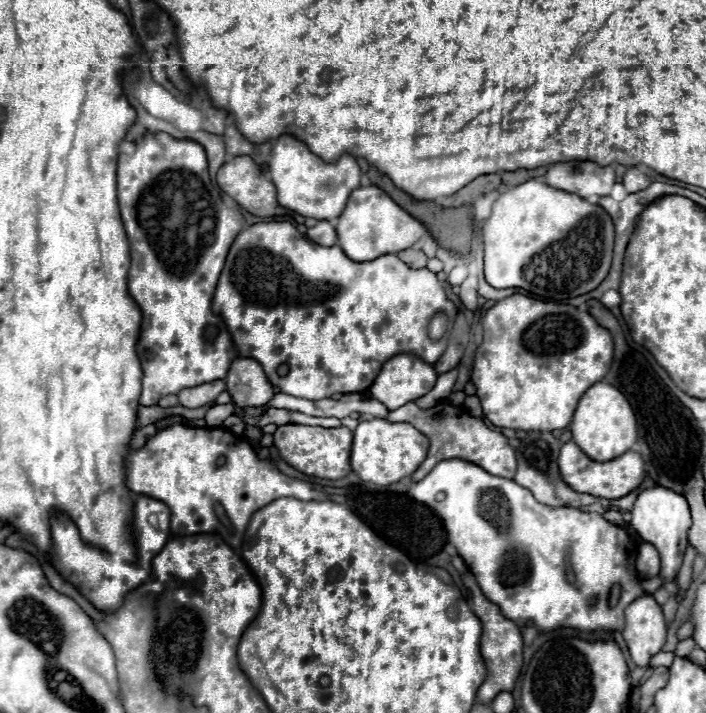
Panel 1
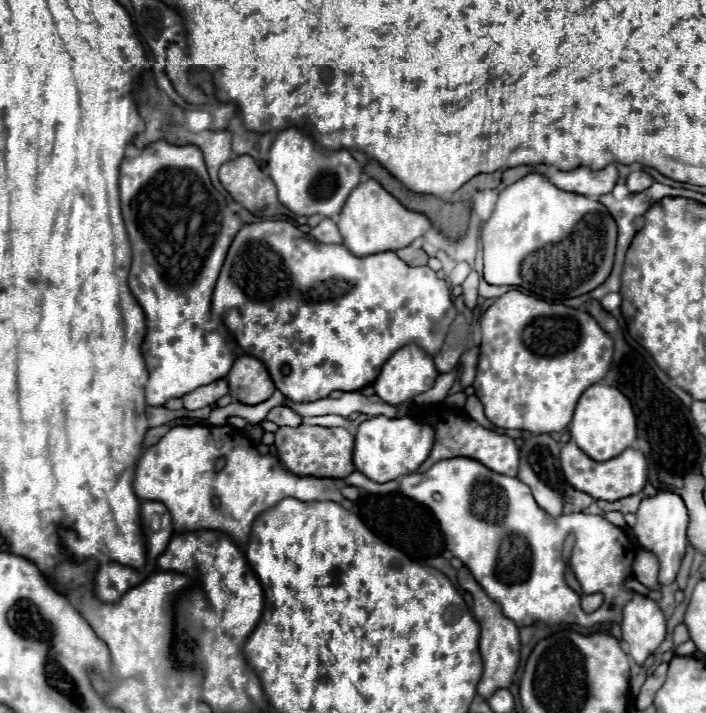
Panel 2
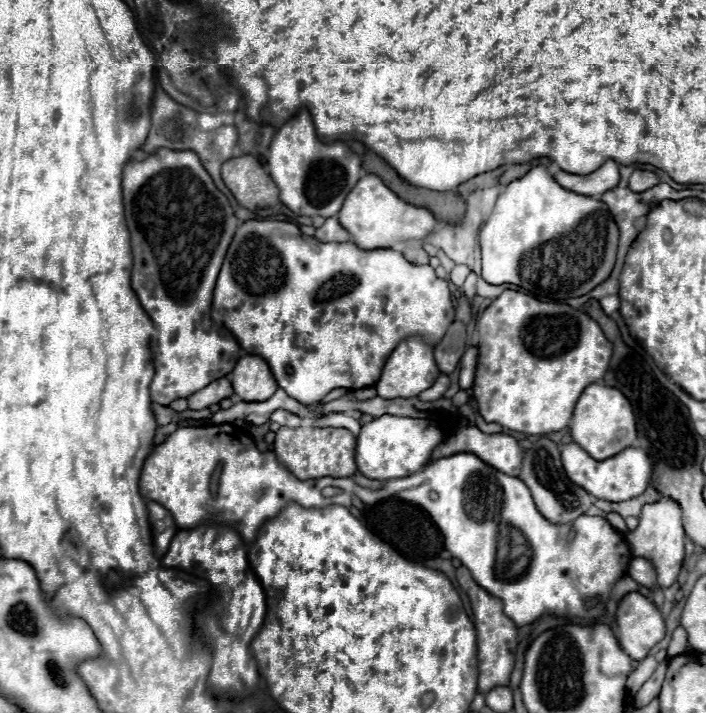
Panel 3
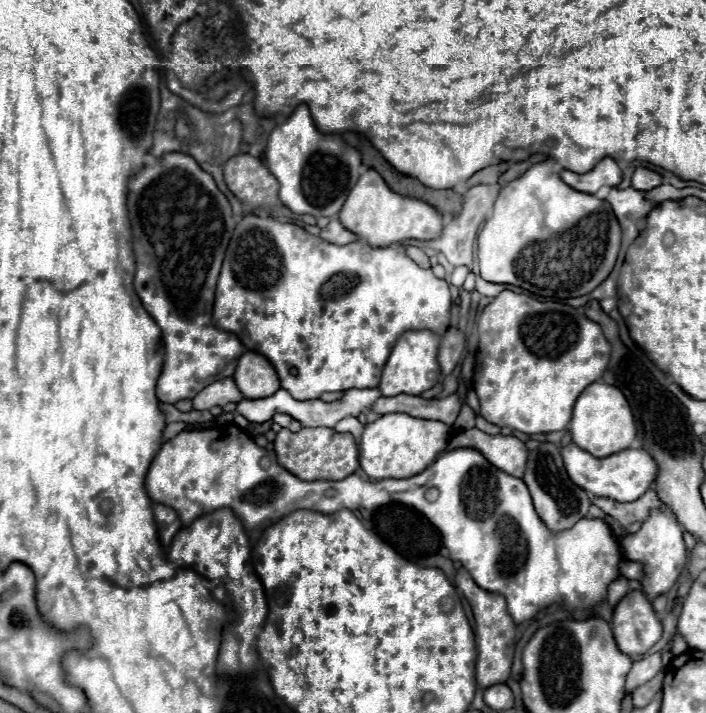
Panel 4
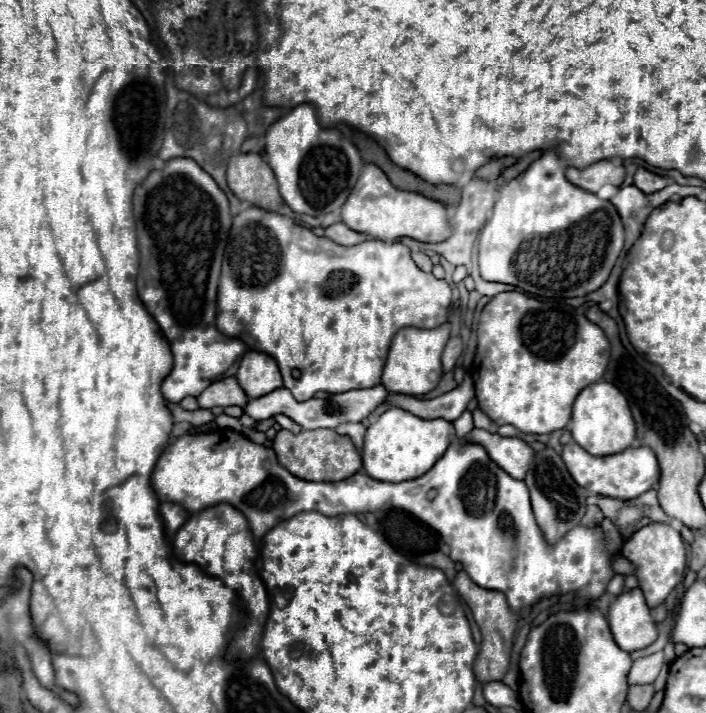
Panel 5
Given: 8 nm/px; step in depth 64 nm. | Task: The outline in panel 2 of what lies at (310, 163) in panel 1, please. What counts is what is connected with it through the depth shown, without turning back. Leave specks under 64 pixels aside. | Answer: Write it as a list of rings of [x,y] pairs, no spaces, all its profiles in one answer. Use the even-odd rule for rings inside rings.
[[[288,128],[286,132],[280,132],[270,148],[268,154],[268,174],[274,180],[276,188],[278,188],[278,200],[292,210],[298,216],[322,216],[322,218],[332,218],[336,214],[340,214],[346,198],[350,196],[350,192],[360,184],[360,176],[362,176],[362,168],[360,164],[352,158],[352,154],[348,150],[338,150],[332,154],[322,154],[322,150],[318,150],[314,146],[314,142],[310,140],[308,134],[304,134],[298,128]]]

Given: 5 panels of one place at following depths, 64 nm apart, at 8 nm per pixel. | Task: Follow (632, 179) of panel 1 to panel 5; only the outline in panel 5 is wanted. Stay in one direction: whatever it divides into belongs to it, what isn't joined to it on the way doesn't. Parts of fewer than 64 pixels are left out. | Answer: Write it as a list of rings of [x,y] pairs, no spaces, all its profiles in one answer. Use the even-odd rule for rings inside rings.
[[[638,168],[636,174],[634,174],[634,186],[640,188],[642,192],[650,194],[650,192],[656,192],[656,190],[662,190],[666,186],[666,178],[658,176],[658,174],[652,174],[644,168]]]

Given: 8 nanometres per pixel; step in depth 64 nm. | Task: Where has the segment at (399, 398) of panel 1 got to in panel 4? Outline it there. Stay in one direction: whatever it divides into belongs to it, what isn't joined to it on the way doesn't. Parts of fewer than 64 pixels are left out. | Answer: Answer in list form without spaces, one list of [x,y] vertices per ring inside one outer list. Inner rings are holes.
[[[404,332],[396,346],[390,352],[390,358],[384,366],[382,372],[382,380],[380,380],[380,392],[382,396],[398,396],[398,394],[410,394],[410,396],[420,396],[422,392],[430,390],[434,384],[440,382],[440,366],[438,366],[438,344],[440,344],[442,336],[434,334],[434,332]]]

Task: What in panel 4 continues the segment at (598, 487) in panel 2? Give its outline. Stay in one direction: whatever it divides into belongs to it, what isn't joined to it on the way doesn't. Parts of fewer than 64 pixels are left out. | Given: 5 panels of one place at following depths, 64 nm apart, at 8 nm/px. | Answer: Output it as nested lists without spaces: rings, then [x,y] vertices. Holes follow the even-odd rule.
[[[568,444],[568,446],[562,446],[562,458],[564,458],[566,472],[574,484],[584,488],[592,496],[598,496],[598,498],[604,496],[616,502],[632,502],[640,498],[656,478],[656,462],[646,450],[628,448],[608,458],[594,458],[592,454],[578,448],[576,444]]]

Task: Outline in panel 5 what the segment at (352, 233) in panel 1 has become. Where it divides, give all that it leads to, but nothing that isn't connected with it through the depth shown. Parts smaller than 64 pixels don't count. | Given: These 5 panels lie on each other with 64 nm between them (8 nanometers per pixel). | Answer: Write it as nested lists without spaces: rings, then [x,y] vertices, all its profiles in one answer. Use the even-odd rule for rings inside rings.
[[[368,164],[364,168],[348,200],[344,202],[342,222],[354,232],[366,234],[372,240],[382,242],[394,242],[398,238],[414,238],[418,242],[442,242],[452,232],[448,222],[448,210],[440,202],[424,198],[416,192],[402,192],[394,188],[388,182],[386,174],[374,164]]]

